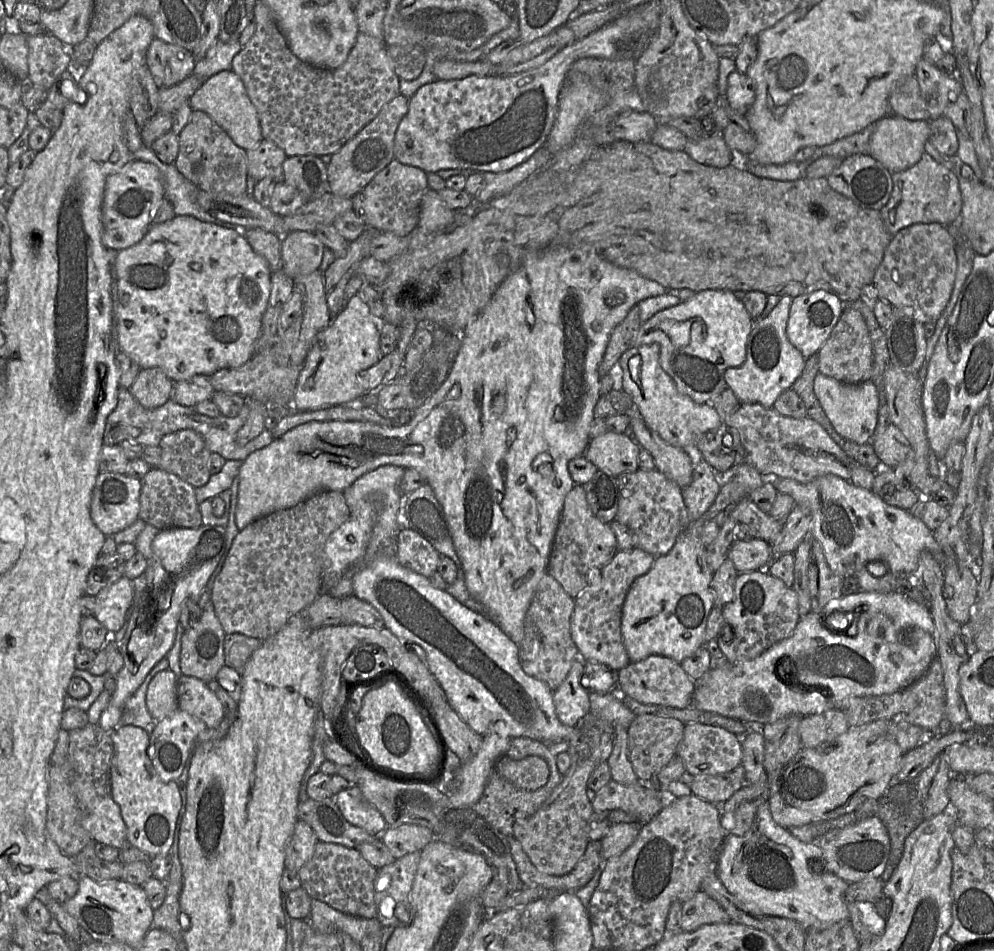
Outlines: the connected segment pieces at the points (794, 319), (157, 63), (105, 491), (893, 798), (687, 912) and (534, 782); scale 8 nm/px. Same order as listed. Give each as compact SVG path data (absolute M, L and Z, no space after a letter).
M824 290L813 291L792 299L786 334L790 343L799 350L805 359L817 355L839 320L844 306L845 304L837 296Z
M157 37L146 53L146 65L159 89L174 86L192 74L196 60L187 49Z
M99 473L92 493L90 515L107 537L139 518L141 481L126 474Z
M915 781L891 785L878 799L877 817L881 819L890 838L890 852L885 869L880 876L886 883L896 869L904 850L907 836L923 819L919 788Z
M702 890L681 903L680 931L691 932L706 924L728 922L731 918L727 912Z
M503 755L497 761L494 772L514 786L527 791L541 788L549 778L548 764L534 755L519 760Z

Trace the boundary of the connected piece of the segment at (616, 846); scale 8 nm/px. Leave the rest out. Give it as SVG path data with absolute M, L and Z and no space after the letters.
M638 822L611 824L606 835L600 840L603 861L617 856L629 848L637 839L641 826Z

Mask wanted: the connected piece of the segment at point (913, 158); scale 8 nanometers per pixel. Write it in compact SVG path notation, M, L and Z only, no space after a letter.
M886 115L876 122L870 137L869 155L880 162L889 172L899 172L915 165L925 152L930 135L930 121L909 120L897 115Z

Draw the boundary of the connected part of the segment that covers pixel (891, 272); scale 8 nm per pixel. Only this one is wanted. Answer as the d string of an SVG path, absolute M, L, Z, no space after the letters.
M916 223L902 228L892 236L884 251L872 284L879 298L887 301L893 308L901 308L918 322L936 322L945 309L954 284L957 271L956 242L954 234L940 223Z

